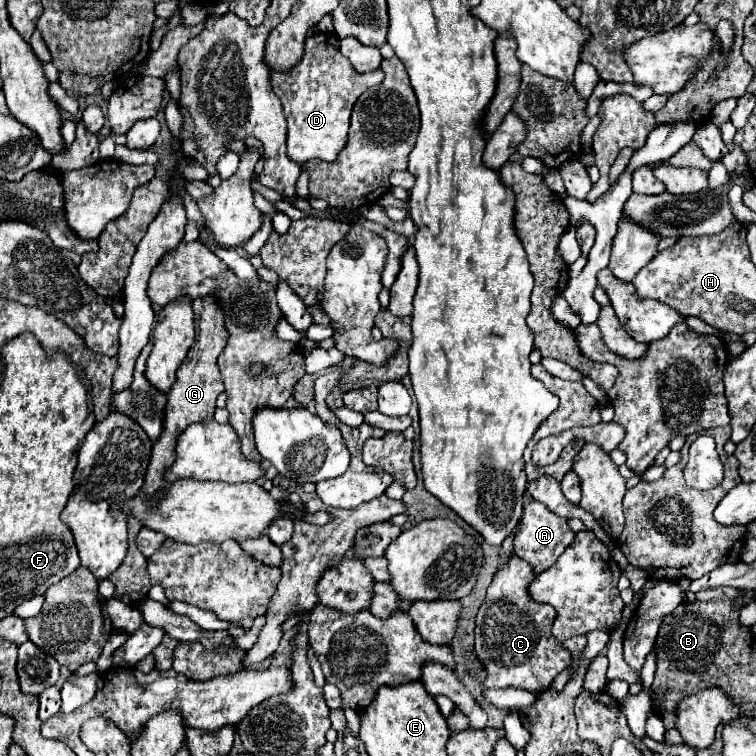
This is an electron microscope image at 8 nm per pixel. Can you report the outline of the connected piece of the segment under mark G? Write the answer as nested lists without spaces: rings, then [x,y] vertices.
[[[210,293],[208,297],[196,297],[192,303],[194,309],[194,323],[196,323],[196,339],[190,347],[184,363],[180,365],[176,373],[176,383],[168,391],[168,405],[166,405],[166,417],[164,417],[164,433],[158,437],[152,459],[144,477],[144,491],[154,493],[166,485],[162,473],[172,465],[174,459],[174,445],[176,437],[192,423],[196,421],[210,421],[214,417],[216,409],[216,397],[224,391],[224,383],[218,369],[218,357],[224,351],[224,345],[228,343],[228,329],[224,325],[224,311],[220,305],[220,299]]]

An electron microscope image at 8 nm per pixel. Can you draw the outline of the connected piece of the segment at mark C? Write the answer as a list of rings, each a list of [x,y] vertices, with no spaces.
[[[512,557],[510,563],[496,573],[476,615],[476,655],[488,669],[486,687],[518,687],[530,693],[544,691],[552,679],[570,665],[570,653],[564,645],[556,645],[550,633],[556,611],[530,597],[528,587],[536,579],[534,569]]]

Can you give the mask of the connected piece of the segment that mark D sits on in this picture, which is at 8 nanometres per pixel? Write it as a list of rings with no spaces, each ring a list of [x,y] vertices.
[[[316,33],[306,37],[302,61],[290,73],[272,73],[272,89],[282,101],[288,123],[288,157],[300,165],[316,157],[334,161],[346,145],[350,113],[356,99],[382,79],[382,69],[356,73],[352,63],[338,51],[338,37],[334,33]]]

